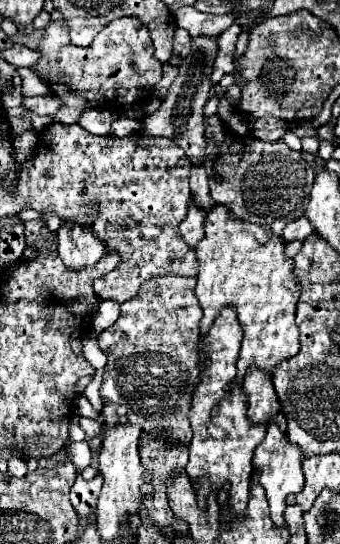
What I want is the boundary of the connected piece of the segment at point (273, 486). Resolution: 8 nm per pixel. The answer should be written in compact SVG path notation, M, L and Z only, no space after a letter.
M269 425L267 427L267 435L263 439L263 443L257 445L255 455L253 455L253 469L257 471L257 483L265 489L269 507L271 507L271 521L275 527L285 525L283 513L285 513L285 499L291 493L299 493L303 489L303 471L301 471L301 457L299 457L299 449L295 449L295 445L291 445L285 435L281 433L281 429L277 425Z

